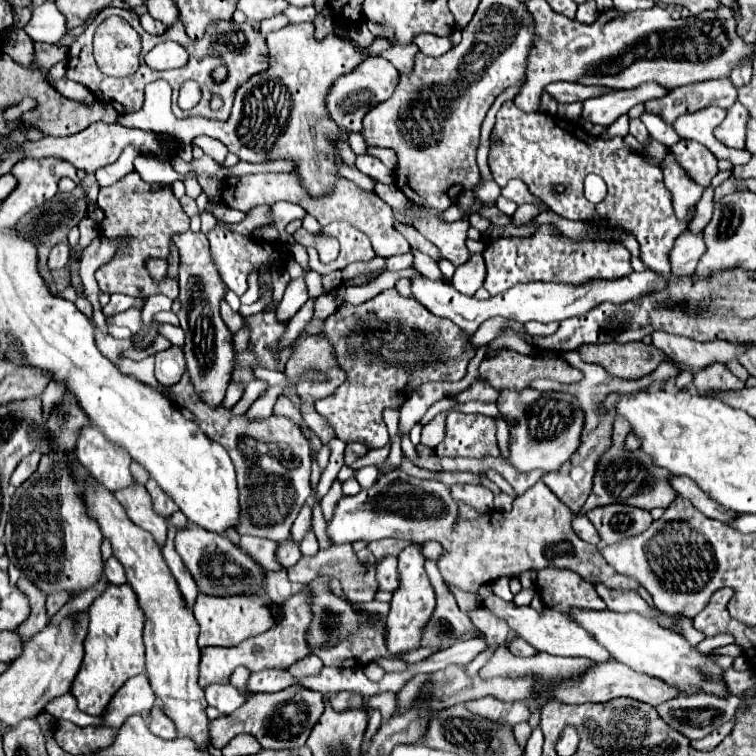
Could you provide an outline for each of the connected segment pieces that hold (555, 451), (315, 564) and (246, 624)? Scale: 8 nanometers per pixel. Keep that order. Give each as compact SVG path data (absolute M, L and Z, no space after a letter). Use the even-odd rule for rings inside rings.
M502 391L496 405L510 429L510 445L506 461L526 473L534 469L556 471L566 463L572 451L580 445L580 433L584 415L578 401L566 393L558 391L540 391L540 405L536 403L534 391Z
M332 545L326 551L318 551L314 557L302 557L294 567L288 569L288 579L292 583L308 583L318 575L330 575L336 577L342 585L344 597L348 599L348 603L352 605L360 605L364 601L372 601L374 593L378 591L378 583L374 579L374 565L364 565L356 559L352 545Z
M198 595L192 613L200 625L200 635L198 635L198 645L238 645L248 637L256 637L264 631L268 631L274 625L274 609L272 603L260 599L260 597L208 597L208 595Z

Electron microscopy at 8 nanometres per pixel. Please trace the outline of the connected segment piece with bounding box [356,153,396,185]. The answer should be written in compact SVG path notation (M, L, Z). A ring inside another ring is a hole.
M366 153L364 155L358 155L356 167L364 175L370 175L370 177L378 179L380 183L386 183L386 185L394 185L396 183L394 173L378 157L372 157L372 155L366 155Z

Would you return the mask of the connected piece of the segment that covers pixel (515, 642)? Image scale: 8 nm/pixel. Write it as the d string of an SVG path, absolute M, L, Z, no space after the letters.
M516 637L516 639L512 639L512 643L508 645L508 649L510 649L510 653L514 653L514 655L518 655L518 657L528 657L528 655L534 655L536 653L536 649L532 647L532 645L528 645L524 639L520 639L520 637Z

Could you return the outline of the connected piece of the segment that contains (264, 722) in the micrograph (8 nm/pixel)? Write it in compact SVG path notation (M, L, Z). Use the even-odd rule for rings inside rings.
M298 683L278 691L278 693L258 693L248 695L244 707L232 711L232 715L222 715L210 723L210 741L216 749L224 749L228 741L240 733L254 735L264 749L296 749L302 747L324 713L324 701L318 691L300 687Z

